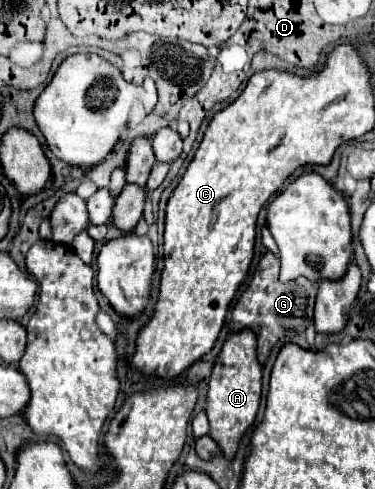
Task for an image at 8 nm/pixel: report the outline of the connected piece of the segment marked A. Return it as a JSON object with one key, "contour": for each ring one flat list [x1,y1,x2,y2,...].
{"contour":[[251,329,235,331,227,337,209,379,207,389,207,417,211,423,209,435,219,443,227,459,237,451,237,443,243,433,253,425,261,403,261,365,255,355,257,337]]}

